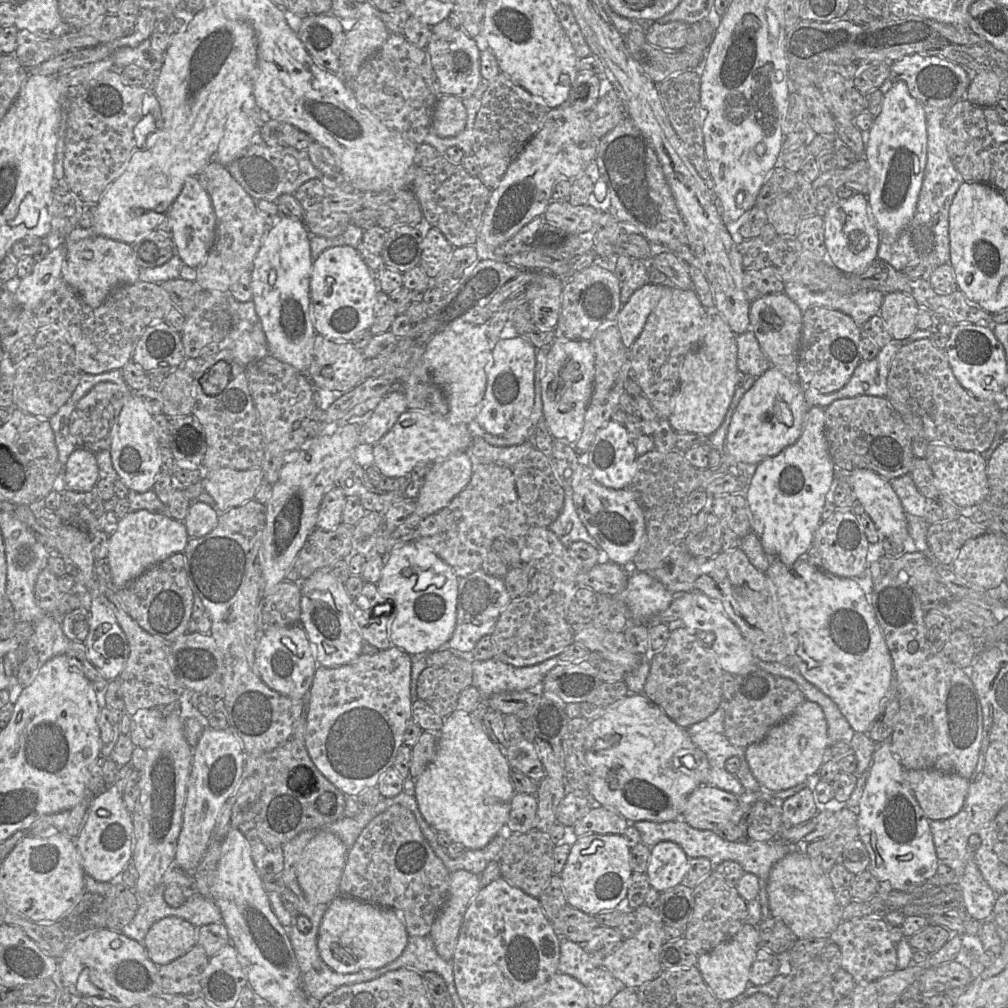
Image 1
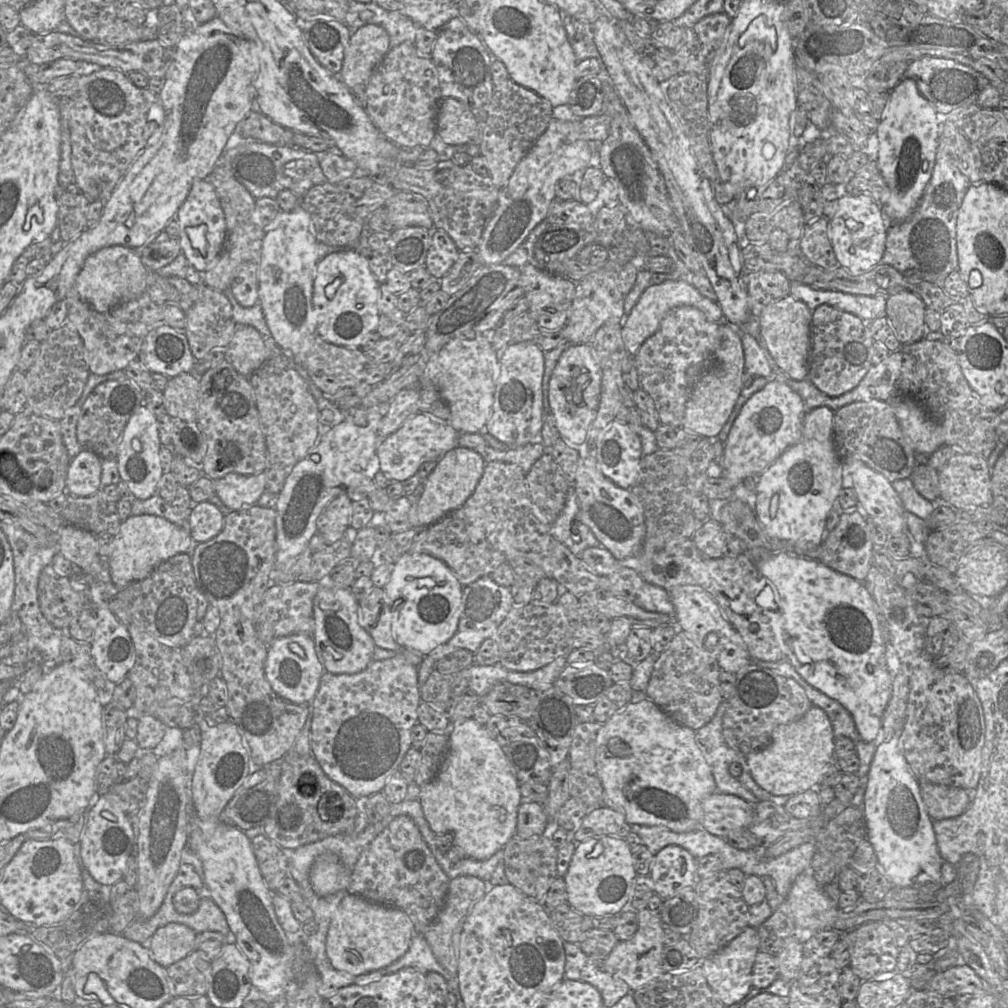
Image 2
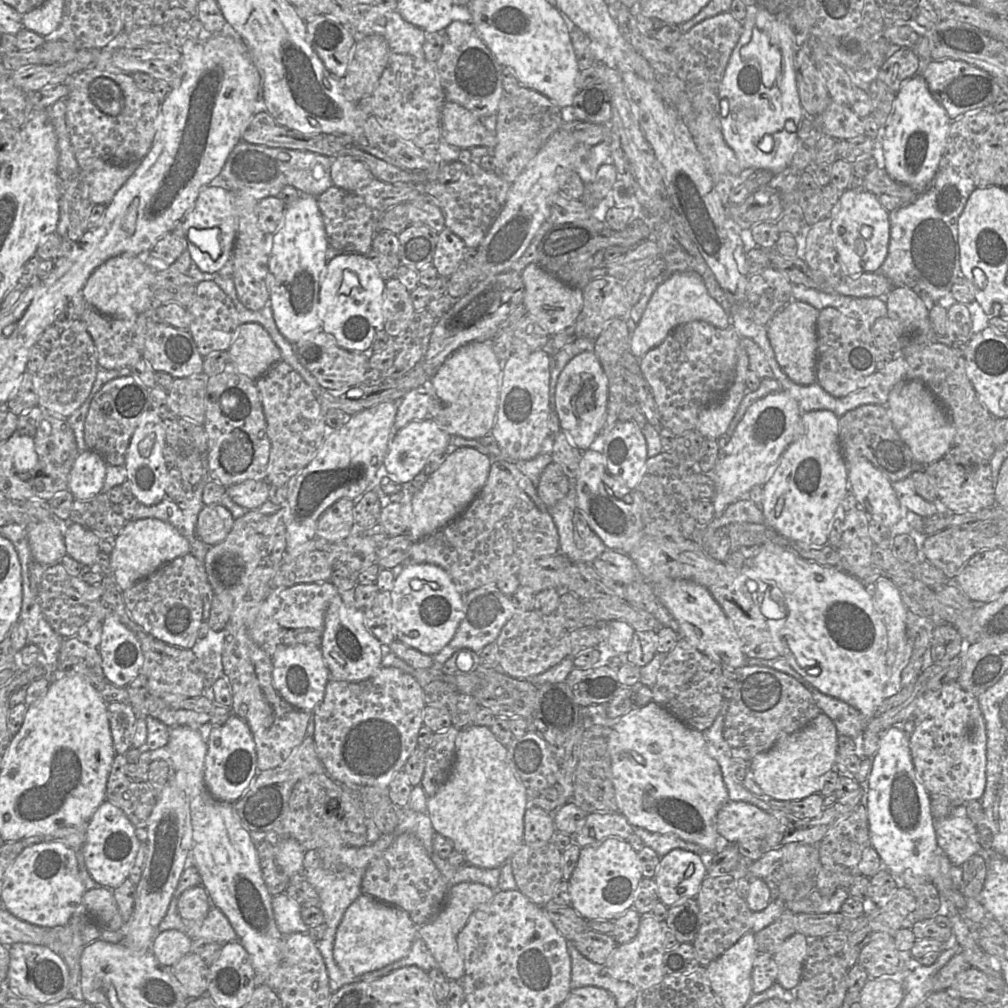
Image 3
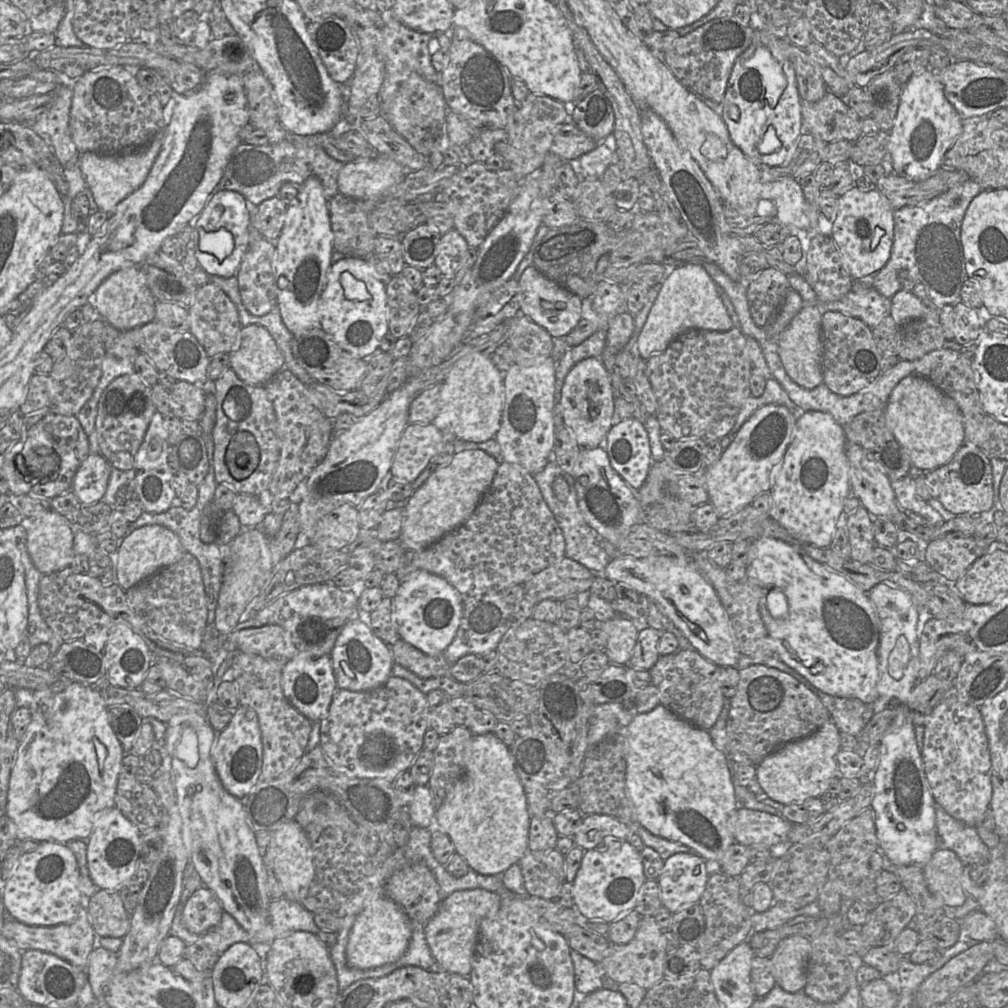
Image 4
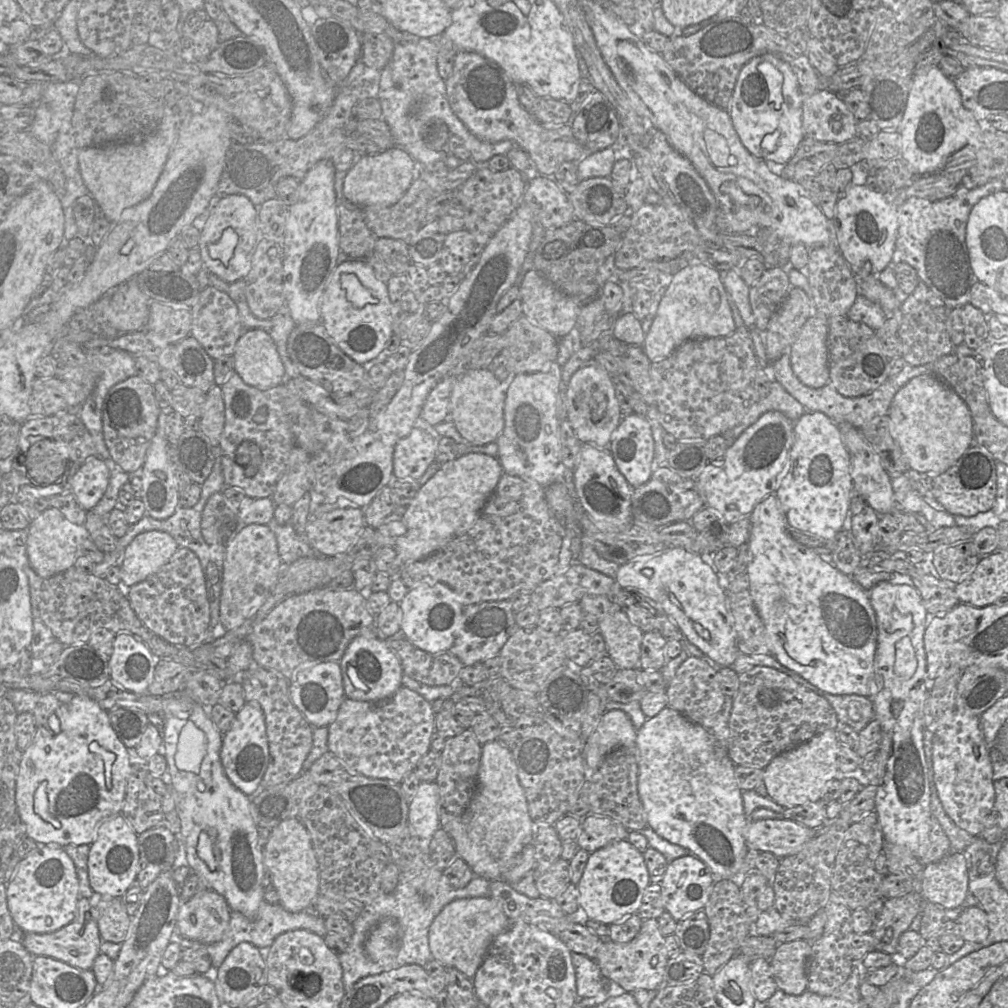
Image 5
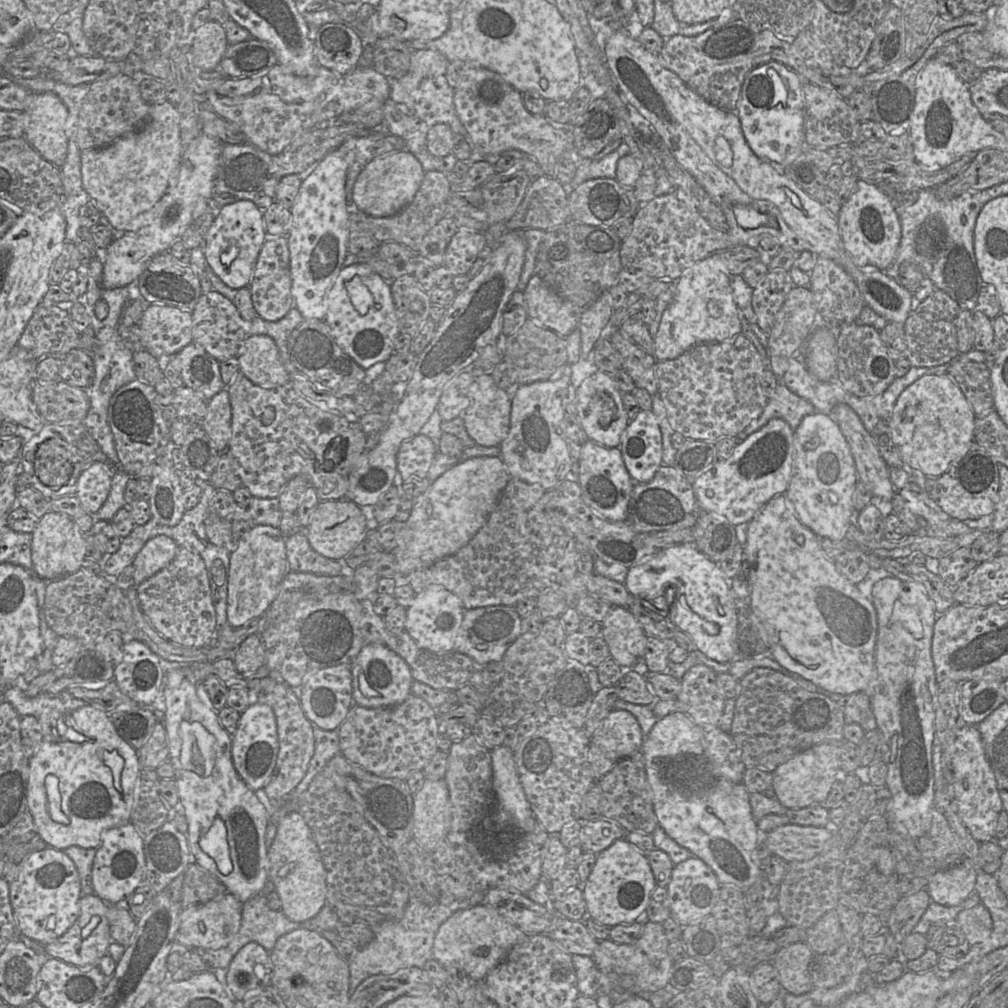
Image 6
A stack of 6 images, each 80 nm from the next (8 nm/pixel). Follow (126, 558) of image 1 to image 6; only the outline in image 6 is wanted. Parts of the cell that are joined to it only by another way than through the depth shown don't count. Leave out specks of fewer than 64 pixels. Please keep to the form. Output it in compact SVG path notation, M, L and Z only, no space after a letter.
M158 535L148 540L132 564L135 568L134 586L138 586L169 565L178 549L177 543L166 535Z

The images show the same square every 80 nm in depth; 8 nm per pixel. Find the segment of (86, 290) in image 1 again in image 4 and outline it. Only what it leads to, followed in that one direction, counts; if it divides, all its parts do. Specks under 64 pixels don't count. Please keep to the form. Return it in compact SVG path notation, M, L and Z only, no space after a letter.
M128 266L112 273L88 299L100 318L118 330L134 329L155 320L155 302L140 266Z

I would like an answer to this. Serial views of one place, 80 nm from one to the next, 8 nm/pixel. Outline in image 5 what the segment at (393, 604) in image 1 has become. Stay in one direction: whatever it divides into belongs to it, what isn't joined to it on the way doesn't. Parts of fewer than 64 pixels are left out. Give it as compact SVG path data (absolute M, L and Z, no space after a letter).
M422 580L408 590L398 605L401 609L401 634L412 645L430 654L439 654L449 651L457 636L464 607L458 595L450 587L435 580Z

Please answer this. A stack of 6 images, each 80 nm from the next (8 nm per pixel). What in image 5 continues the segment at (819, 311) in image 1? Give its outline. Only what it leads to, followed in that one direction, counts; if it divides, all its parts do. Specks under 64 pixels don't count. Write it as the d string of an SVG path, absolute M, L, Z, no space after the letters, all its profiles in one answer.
M847 316L828 318L828 366L829 383L846 397L859 397L876 390L889 374L889 360L875 330L863 322L856 322Z

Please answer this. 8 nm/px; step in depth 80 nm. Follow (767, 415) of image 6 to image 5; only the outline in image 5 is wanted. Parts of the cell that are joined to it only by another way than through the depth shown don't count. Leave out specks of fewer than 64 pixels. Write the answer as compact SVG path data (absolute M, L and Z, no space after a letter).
M775 380L771 383L769 394L753 404L743 419L734 428L724 432L722 436L725 439L737 439L744 430L768 411L779 411L793 422L797 421L806 412L804 406Z

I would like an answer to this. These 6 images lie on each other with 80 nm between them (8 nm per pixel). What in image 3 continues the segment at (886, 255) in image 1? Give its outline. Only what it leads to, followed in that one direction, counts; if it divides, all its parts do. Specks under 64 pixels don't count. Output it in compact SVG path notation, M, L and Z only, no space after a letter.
M942 156L931 184L911 203L889 214L888 253L878 272L887 277L893 287L914 290L929 311L935 304L948 308L956 303L951 297L951 288L959 276L964 276L960 267L958 219L974 189L974 182Z

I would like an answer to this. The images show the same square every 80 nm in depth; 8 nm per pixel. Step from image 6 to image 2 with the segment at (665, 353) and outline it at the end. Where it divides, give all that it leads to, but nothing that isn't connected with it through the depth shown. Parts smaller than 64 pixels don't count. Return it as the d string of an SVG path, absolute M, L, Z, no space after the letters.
M667 280L648 287L640 296L622 327L622 338L629 354L635 356L641 345L659 328L662 319L672 309L679 306L692 306L701 310L708 321L727 324L718 303L706 298L691 284L683 280Z

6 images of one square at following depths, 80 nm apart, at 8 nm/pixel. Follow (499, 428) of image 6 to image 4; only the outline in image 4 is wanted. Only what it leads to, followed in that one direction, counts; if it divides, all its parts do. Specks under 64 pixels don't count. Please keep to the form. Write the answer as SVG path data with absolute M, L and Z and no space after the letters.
M470 352L459 358L441 383L440 411L433 421L442 433L453 433L455 437L472 442L484 442L495 438L501 426L504 405L503 373L495 366L490 356L481 352Z

